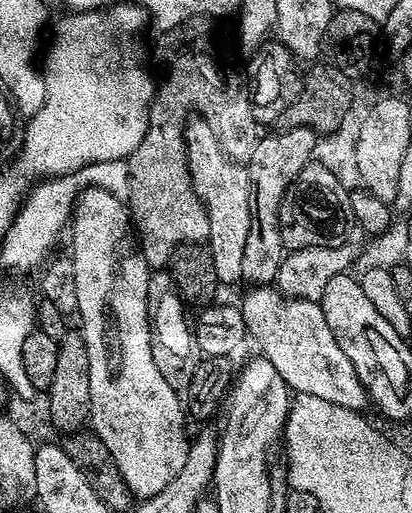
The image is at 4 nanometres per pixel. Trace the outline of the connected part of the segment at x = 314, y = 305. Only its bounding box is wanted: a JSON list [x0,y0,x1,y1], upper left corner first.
[238,286,369,412]

